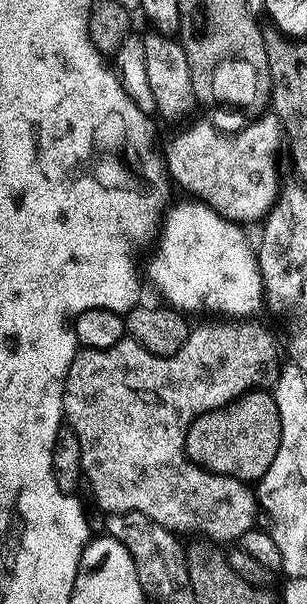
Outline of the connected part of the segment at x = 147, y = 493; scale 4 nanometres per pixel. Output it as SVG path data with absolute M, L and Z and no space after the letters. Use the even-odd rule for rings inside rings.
M245 321L240 325L233 325L237 327L197 327L194 326L192 330L189 332L189 336L187 337L187 341L183 345L183 349L179 349L179 353L175 353L174 355L153 355L147 349L143 349L140 345L135 342L134 339L130 339L128 337L121 339L115 345L111 345L111 349L81 349L78 350L77 355L71 361L71 369L67 373L67 377L65 378L65 388L63 389L63 393L61 396L63 397L63 419L64 422L68 425L69 428L75 433L75 437L79 437L79 449L81 450L81 469L83 472L84 482L89 483L89 487L93 490L93 499L98 503L99 506L102 507L102 512L108 513L110 515L114 515L115 513L127 513L128 511L138 511L139 513L143 513L147 516L151 521L155 521L159 525L163 525L164 527L168 527L170 531L174 533L182 533L181 531L197 531L193 533L200 533L202 536L208 537L222 545L229 545L229 542L240 540L240 537L243 533L247 533L248 531L254 530L255 523L253 523L253 518L258 517L259 515L259 506L258 502L255 498L254 492L251 490L250 484L243 483L239 479L232 479L231 477L227 477L226 475L217 475L214 471L206 471L205 468L200 467L197 463L192 463L190 461L188 455L185 454L185 438L187 437L187 429L189 426L193 424L193 420L197 418L198 414L202 411L210 411L211 409L215 409L216 407L222 407L224 403L230 403L231 400L237 399L239 396L245 394L247 391L251 391L257 388L265 389L270 386L277 377L279 370L279 362L277 363L277 347L273 344L273 339L268 335L267 332L264 331L263 328L253 324L253 321Z

